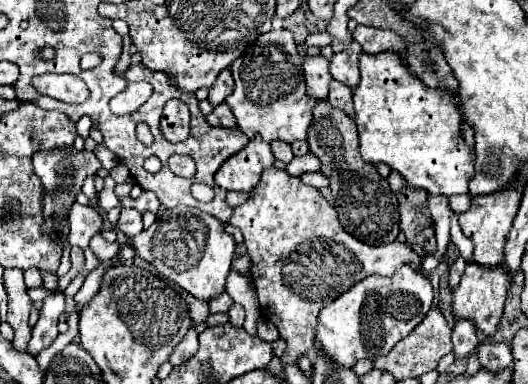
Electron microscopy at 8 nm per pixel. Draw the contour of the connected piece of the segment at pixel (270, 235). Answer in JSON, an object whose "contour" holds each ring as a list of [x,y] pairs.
{"contour":[[[274,166],[262,172],[254,198],[234,208],[228,224],[240,228],[244,234],[262,316],[272,320],[280,338],[288,342],[282,364],[296,362],[300,354],[306,354],[314,346],[320,310],[350,286],[368,274],[388,276],[402,264],[422,262],[406,244],[368,246],[356,240],[342,228],[336,210],[316,188]]]}

